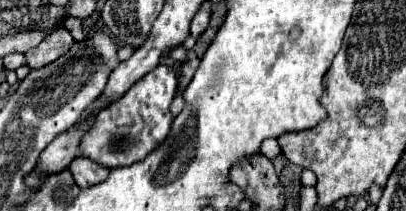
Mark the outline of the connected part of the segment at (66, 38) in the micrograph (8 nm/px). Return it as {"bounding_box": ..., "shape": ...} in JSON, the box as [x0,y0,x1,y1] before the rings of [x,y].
{"bounding_box":[25,26,73,68],"shape":[[[61,26],[61,30],[53,30],[53,34],[47,34],[39,46],[31,48],[25,58],[27,58],[27,64],[31,68],[39,68],[39,66],[45,66],[53,60],[57,60],[61,54],[65,54],[71,46],[73,38],[71,34],[67,32],[67,28]]]}

